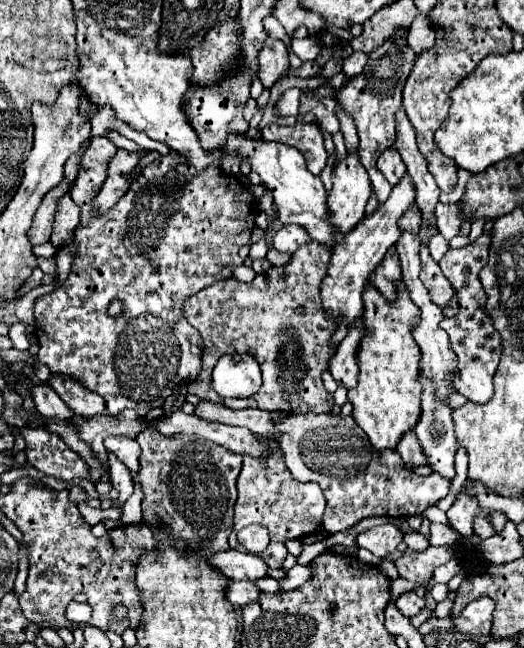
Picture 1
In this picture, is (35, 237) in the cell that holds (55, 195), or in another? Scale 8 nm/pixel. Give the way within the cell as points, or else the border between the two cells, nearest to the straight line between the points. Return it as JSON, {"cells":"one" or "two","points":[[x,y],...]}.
{"cells":"one","points":[[43,216]]}

